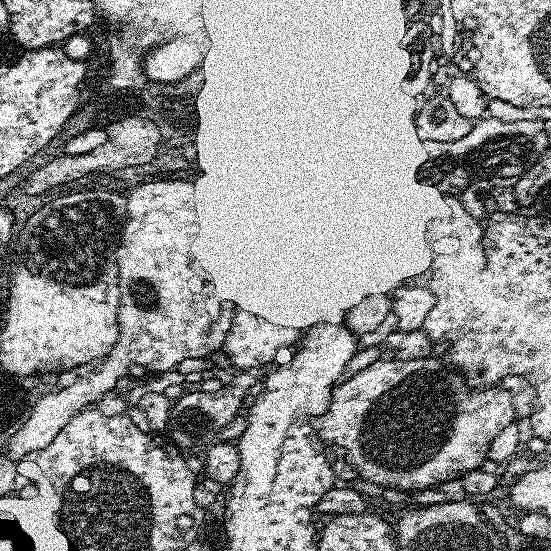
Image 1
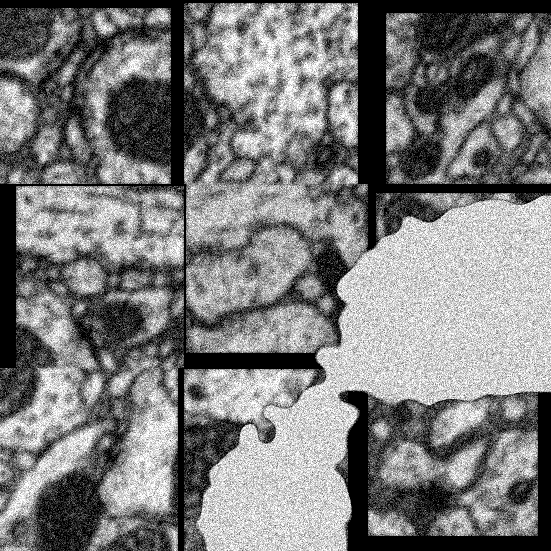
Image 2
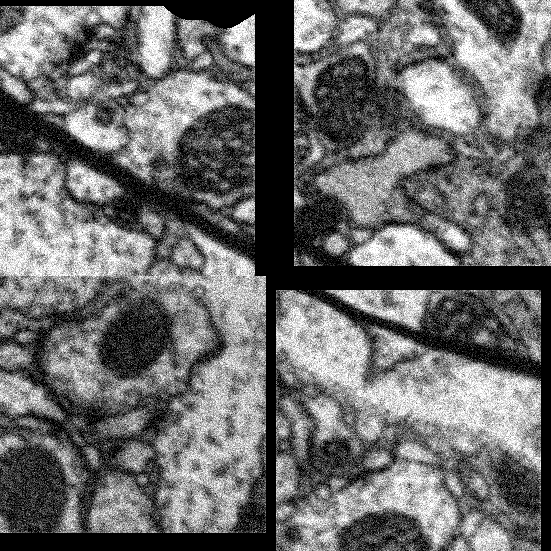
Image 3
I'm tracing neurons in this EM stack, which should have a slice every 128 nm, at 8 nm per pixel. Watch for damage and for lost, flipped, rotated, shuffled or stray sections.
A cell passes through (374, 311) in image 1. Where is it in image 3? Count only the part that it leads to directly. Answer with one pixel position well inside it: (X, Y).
(185, 255)

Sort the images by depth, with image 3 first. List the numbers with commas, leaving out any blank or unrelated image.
3, 2, 1

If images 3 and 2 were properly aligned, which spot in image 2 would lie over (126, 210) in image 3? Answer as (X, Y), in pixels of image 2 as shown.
(327, 146)

